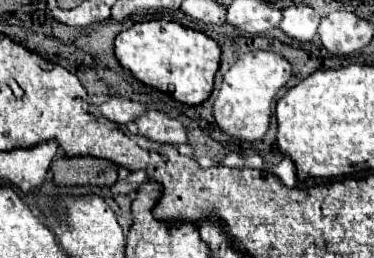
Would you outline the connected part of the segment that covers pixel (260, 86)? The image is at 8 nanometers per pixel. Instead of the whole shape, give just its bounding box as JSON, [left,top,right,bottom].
[214,51,292,141]

